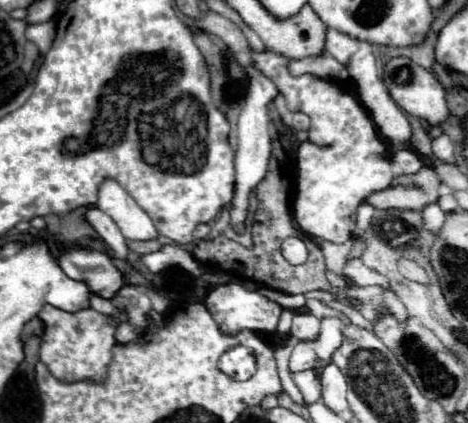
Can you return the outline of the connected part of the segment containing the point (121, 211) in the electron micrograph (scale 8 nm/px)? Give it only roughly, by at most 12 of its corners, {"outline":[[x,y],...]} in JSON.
{"outline":[[112,179],[100,185],[96,207],[130,241],[152,241],[148,213]]}

